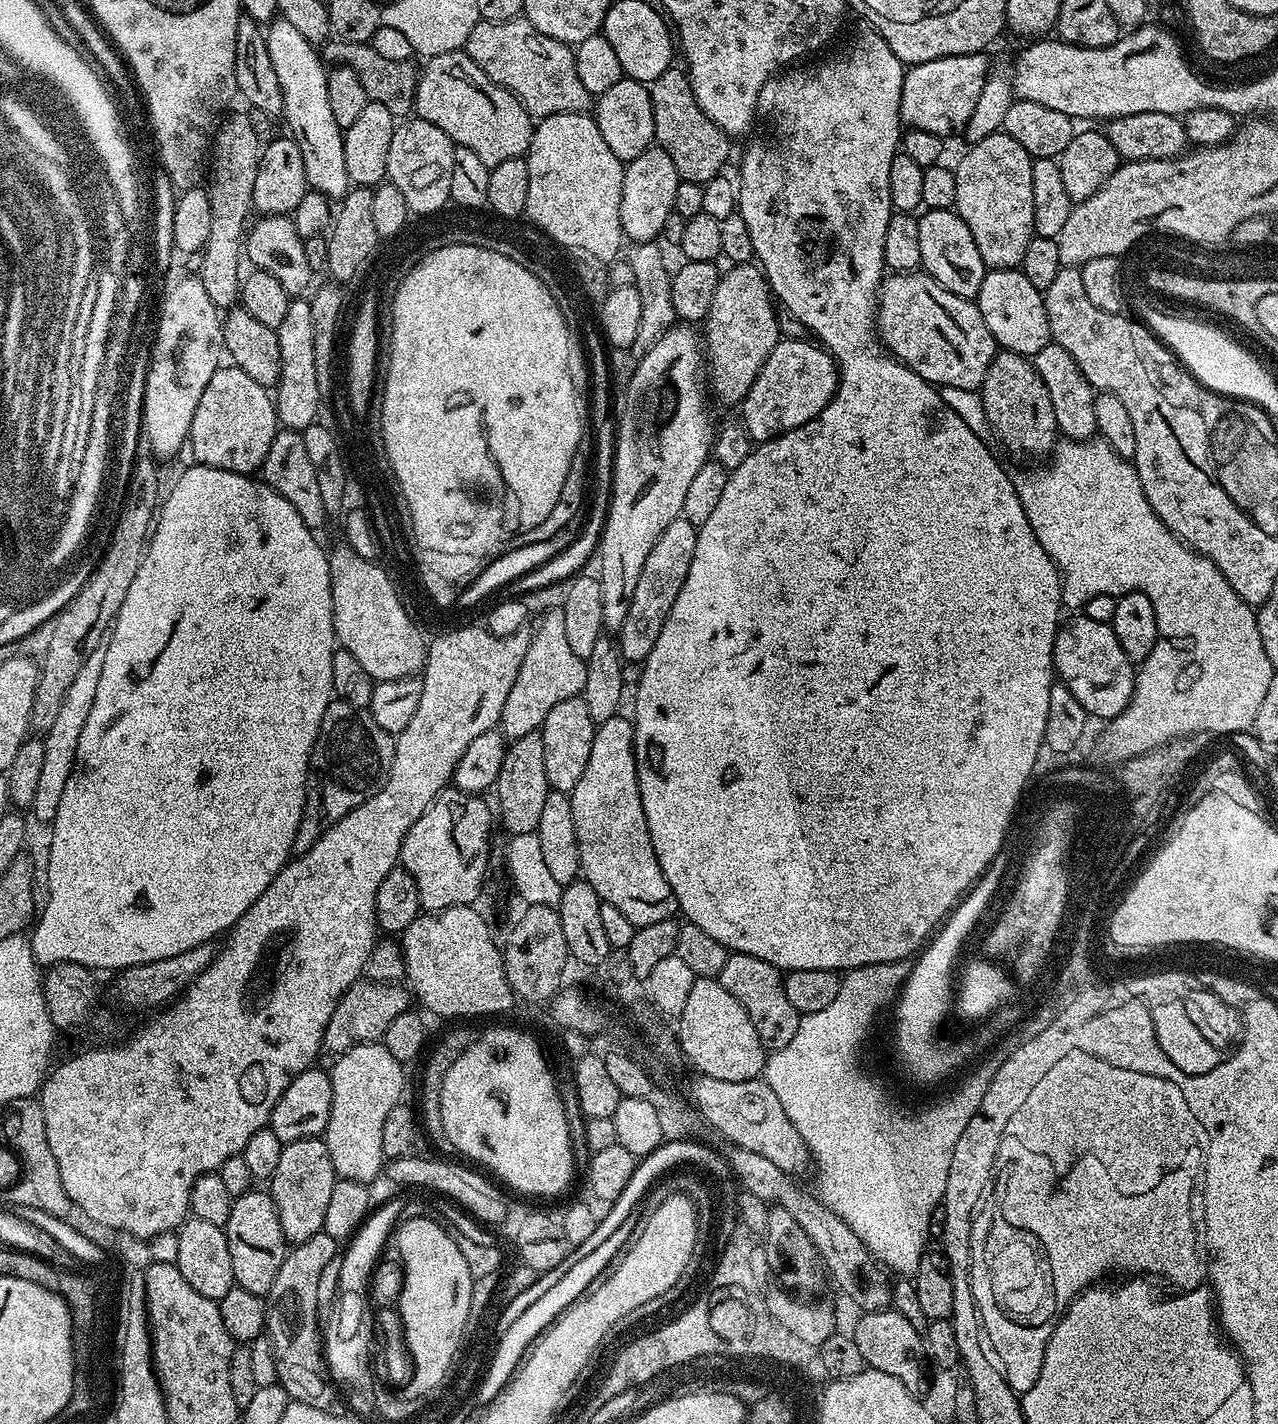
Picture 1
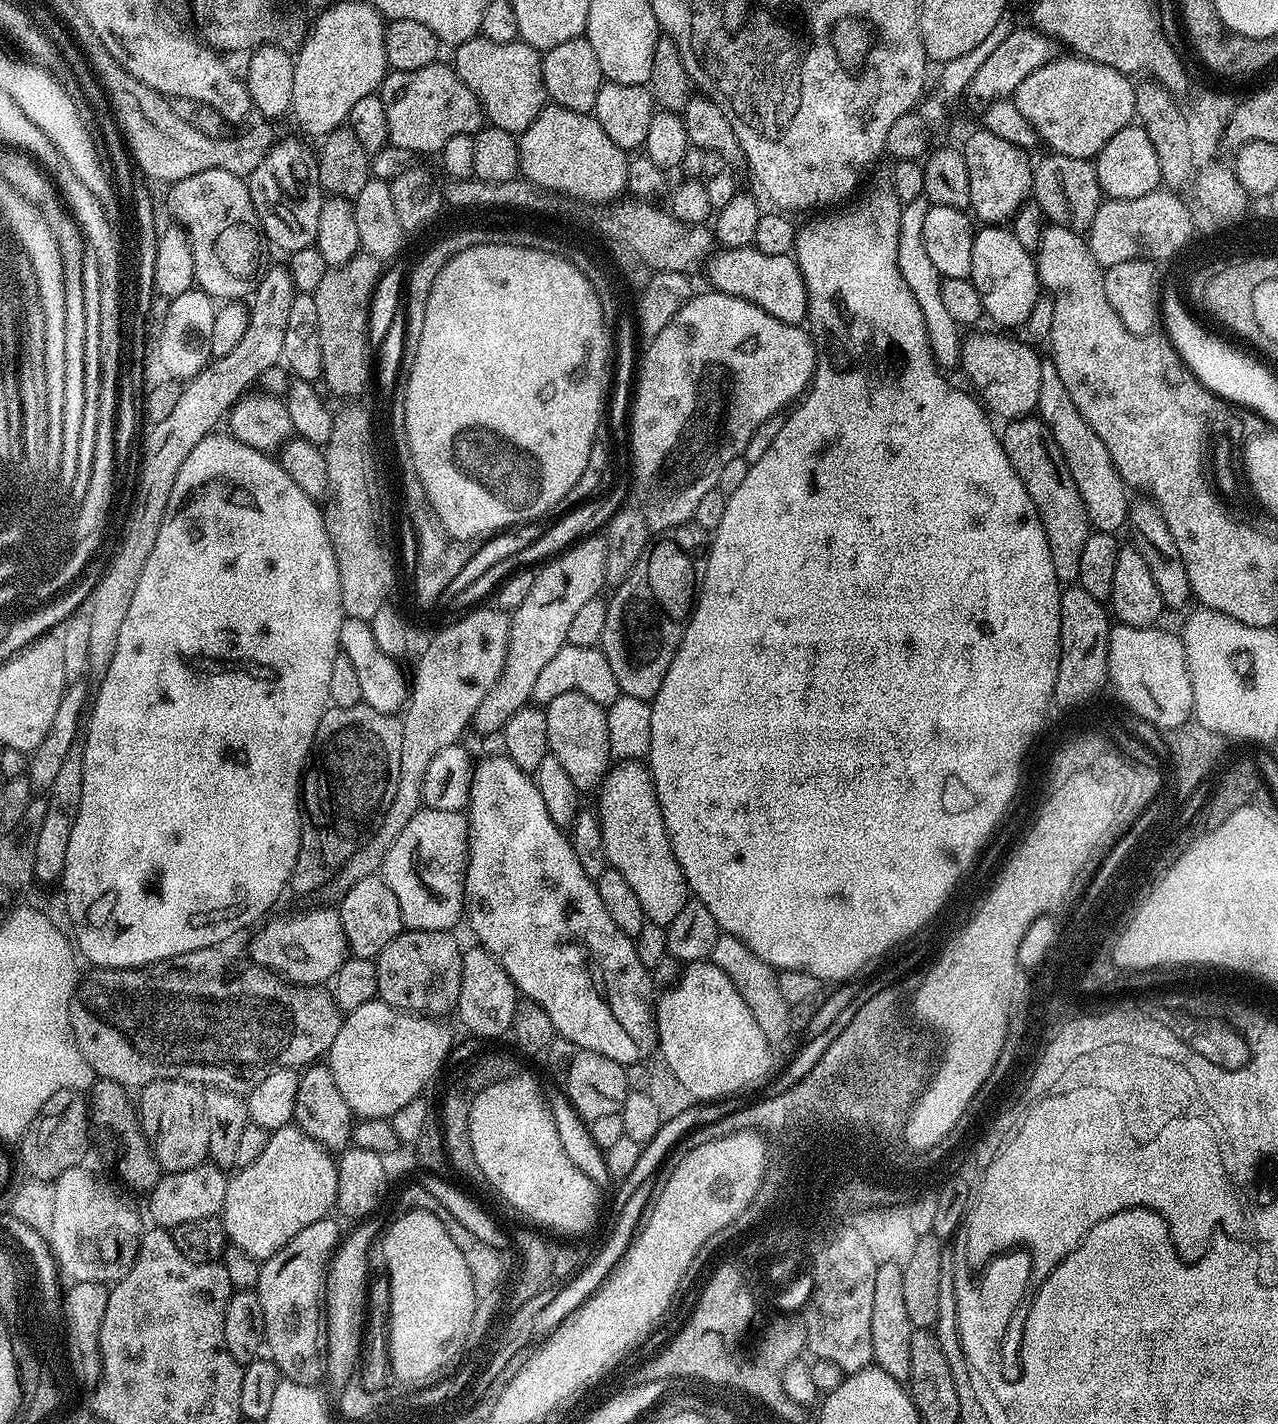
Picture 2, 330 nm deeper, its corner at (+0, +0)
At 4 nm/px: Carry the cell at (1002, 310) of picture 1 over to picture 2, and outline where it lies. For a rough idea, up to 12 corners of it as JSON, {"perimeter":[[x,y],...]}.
{"perimeter":[[1011,227],[974,235],[984,316],[1019,329],[1042,299],[1033,253]]}

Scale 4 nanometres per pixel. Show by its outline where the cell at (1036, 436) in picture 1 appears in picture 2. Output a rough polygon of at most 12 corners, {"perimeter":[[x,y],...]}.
{"perimeter":[[1039,418],[1002,439],[1048,520],[1061,585],[1079,578],[1090,525],[1082,494]]}

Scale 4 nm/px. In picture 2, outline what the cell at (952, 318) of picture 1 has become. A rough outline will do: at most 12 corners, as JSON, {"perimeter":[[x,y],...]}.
{"perimeter":[[972,336],[959,367],[989,413],[1031,417],[1041,353],[1019,338]]}

